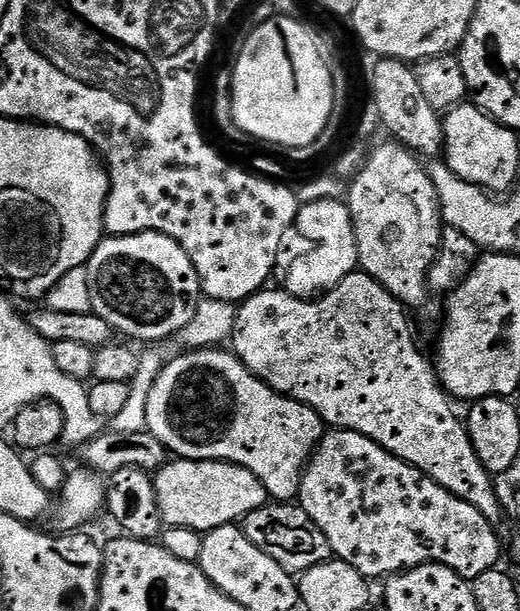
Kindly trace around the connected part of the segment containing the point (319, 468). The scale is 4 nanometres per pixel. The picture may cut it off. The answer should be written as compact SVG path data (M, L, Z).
M333 429L321 438L301 476L299 505L307 517L323 529L330 552L347 565L359 569L359 573L370 581L381 581L398 571L424 563L441 563L462 579L471 581L479 577L479 573L487 573L502 562L498 528L482 511L455 497L455 493L443 489L443 485L424 475L418 467L395 457L358 431Z

